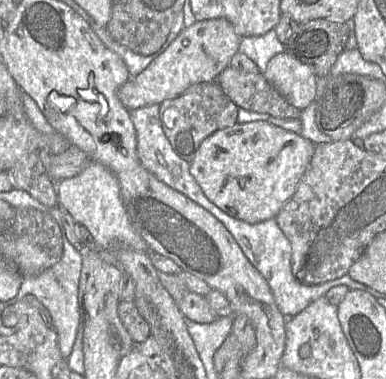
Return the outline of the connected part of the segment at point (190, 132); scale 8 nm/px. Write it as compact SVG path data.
M216 81L194 84L174 99L160 104L162 129L173 150L189 164L201 143L215 131L237 123L238 107L222 91Z

